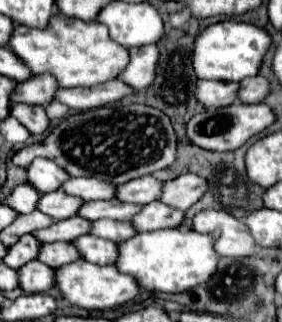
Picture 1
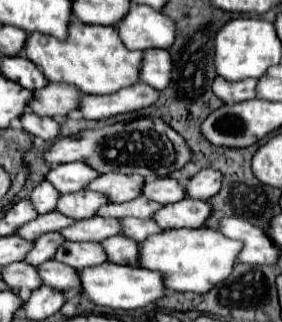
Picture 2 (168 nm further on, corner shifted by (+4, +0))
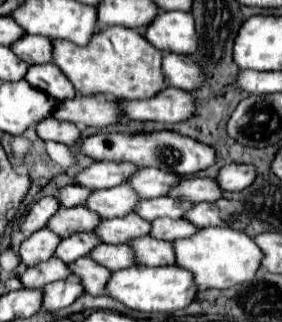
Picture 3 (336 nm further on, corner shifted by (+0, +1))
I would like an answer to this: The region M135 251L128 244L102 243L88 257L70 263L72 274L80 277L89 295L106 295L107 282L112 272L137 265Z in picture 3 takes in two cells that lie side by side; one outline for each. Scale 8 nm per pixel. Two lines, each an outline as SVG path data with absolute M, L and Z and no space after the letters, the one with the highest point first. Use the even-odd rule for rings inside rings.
M102 243L90 256L92 261L99 262L112 272L128 269L138 264L135 251L128 244Z
M91 256L70 263L70 268L72 274L80 277L83 288L89 295L106 295L107 282L110 281L112 271L99 262L92 261Z

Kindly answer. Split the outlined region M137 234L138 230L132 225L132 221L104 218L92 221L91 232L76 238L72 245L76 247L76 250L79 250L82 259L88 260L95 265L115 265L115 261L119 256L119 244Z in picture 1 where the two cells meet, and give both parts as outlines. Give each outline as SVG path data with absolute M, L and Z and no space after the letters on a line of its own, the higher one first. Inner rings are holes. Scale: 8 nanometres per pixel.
M104 218L92 221L91 235L106 238L120 244L132 236L138 234L138 230L132 225L132 221L113 220Z
M90 233L76 238L72 245L76 247L76 250L79 250L82 259L88 260L95 265L115 265L115 261L119 256L119 244L117 244L117 242L113 242L106 238L96 237Z

